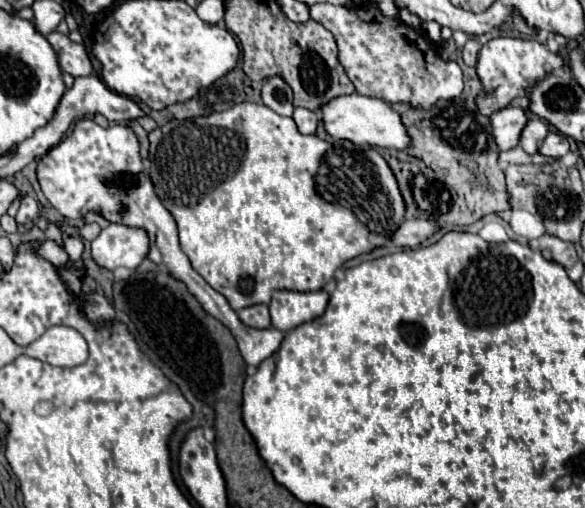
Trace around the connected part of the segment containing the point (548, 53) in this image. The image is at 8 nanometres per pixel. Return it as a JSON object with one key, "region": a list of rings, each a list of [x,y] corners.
{"region":[[[492,38],[480,50],[476,72],[482,80],[482,96],[476,100],[482,114],[506,108],[518,96],[530,96],[534,86],[550,72],[564,68],[564,58],[536,40],[524,38]]]}

